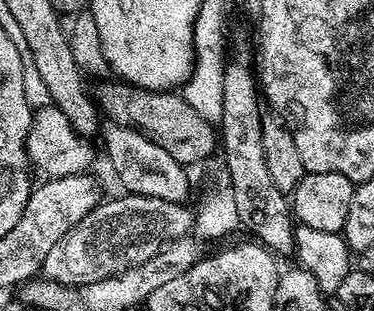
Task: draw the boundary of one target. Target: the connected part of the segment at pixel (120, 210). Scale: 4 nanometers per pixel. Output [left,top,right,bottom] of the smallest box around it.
[42,193,193,285]

